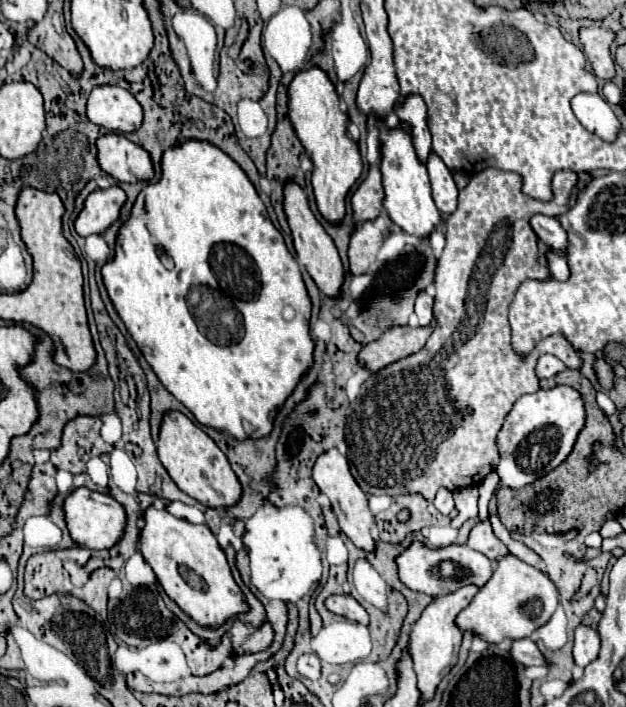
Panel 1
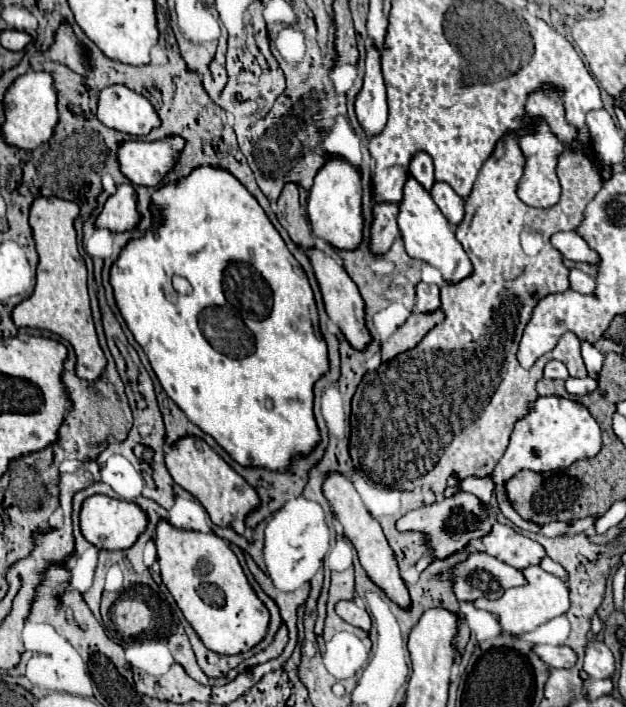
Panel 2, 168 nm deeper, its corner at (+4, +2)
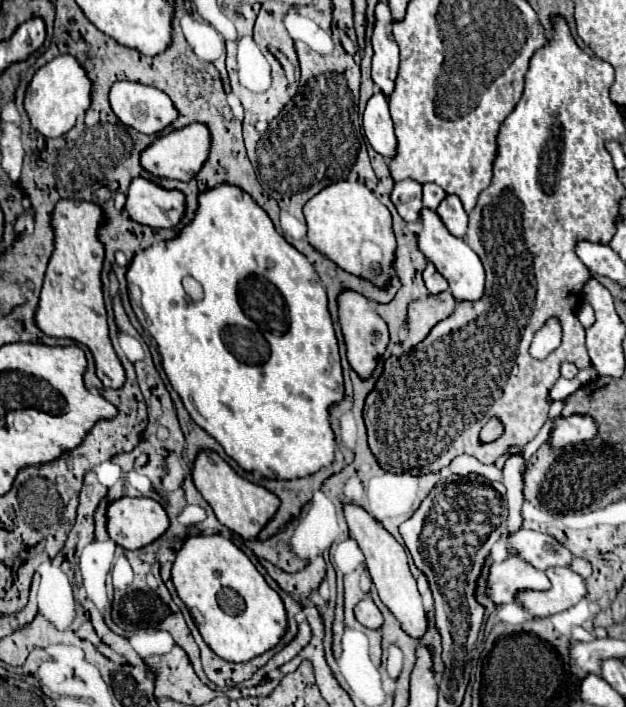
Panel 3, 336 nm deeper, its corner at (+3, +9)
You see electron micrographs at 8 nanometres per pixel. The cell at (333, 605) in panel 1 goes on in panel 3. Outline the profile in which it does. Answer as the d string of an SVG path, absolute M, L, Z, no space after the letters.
M366 596L366 598L362 598L356 606L354 606L354 616L356 616L356 620L362 624L362 626L366 626L366 628L380 628L382 626L382 614L380 614L380 610L376 608L376 604Z

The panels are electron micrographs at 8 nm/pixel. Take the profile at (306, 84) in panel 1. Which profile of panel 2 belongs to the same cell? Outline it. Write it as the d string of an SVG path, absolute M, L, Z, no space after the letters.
M331 159L315 177L309 191L309 223L313 235L341 251L355 251L363 241L363 209L361 209L361 175L345 159Z

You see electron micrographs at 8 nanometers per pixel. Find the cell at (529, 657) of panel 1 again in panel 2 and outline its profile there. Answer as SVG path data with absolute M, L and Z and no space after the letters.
M535 645L533 651L553 669L561 667L561 669L571 669L575 663L577 663L577 653L567 647L567 645L561 645L561 647L553 647L553 645Z

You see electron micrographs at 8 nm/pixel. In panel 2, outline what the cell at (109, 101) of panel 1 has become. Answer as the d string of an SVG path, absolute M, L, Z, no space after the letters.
M111 85L101 91L97 119L103 125L133 137L145 137L151 129L161 125L161 119L149 99L125 85Z

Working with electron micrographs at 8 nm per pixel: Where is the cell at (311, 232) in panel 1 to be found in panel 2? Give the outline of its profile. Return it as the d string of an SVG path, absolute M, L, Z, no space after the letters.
M311 249L307 251L309 257L311 257L311 263L313 263L313 271L315 271L315 277L319 281L319 287L321 287L321 293L323 293L323 301L325 301L325 311L329 315L329 319L339 327L339 331L343 333L343 337L347 339L347 343L357 349L357 351L363 351L369 347L369 343L373 341L367 325L365 325L365 303L359 295L359 289L357 285L351 281L351 277L347 275L345 267L339 265L337 261L333 261L331 257L327 257L323 251L319 249Z

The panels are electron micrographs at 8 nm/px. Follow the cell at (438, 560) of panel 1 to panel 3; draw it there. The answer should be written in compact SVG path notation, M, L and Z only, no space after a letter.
M508 556L502 564L492 564L488 572L488 584L486 584L486 596L496 602L514 602L514 594L522 588L530 590L546 590L550 588L550 580L546 574L524 560L518 560L516 556Z

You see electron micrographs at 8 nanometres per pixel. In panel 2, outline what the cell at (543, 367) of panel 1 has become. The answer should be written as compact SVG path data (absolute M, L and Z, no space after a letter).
M549 361L547 367L545 367L545 377L563 379L565 381L569 377L569 371L567 371L567 367L561 361Z

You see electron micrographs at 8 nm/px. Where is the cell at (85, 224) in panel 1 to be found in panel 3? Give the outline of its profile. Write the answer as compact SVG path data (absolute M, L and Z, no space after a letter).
M134 178L126 196L130 220L152 228L174 228L184 214L182 192L164 190L146 178Z

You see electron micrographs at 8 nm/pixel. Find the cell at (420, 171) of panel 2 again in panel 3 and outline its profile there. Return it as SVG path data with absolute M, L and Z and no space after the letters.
M422 184L422 202L426 208L438 208L442 196L446 196L446 192L438 186L438 184Z

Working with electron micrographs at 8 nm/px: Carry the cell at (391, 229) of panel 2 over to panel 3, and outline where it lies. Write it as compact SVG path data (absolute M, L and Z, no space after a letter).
M414 180L396 182L390 192L390 200L396 206L398 214L406 221L408 228L415 228L415 234L420 232L422 229L419 219L422 209L422 186Z

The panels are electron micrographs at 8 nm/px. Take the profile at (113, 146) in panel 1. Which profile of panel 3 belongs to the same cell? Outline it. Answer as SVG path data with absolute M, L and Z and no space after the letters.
M190 124L180 130L172 130L166 136L156 138L148 148L140 152L140 166L158 178L176 178L176 180L192 180L196 172L202 168L206 160L206 152L210 148L210 134L204 124Z

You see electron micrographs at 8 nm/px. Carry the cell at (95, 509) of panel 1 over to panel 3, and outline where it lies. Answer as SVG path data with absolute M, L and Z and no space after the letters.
M122 496L108 504L106 532L122 548L138 550L168 528L166 510L152 498Z

